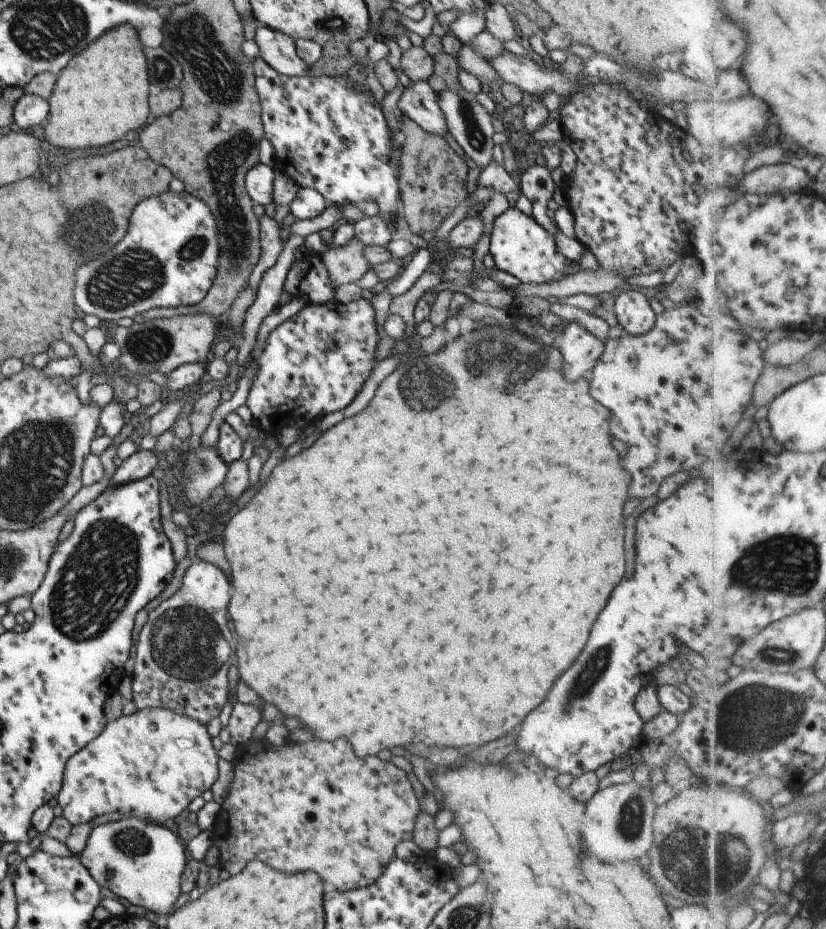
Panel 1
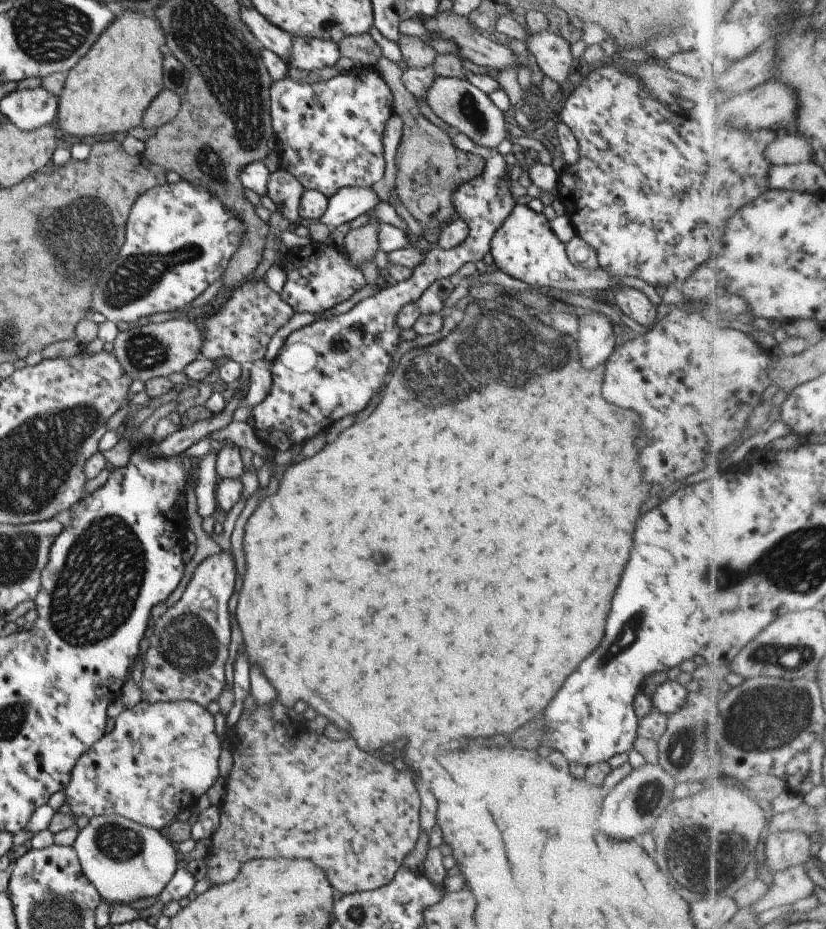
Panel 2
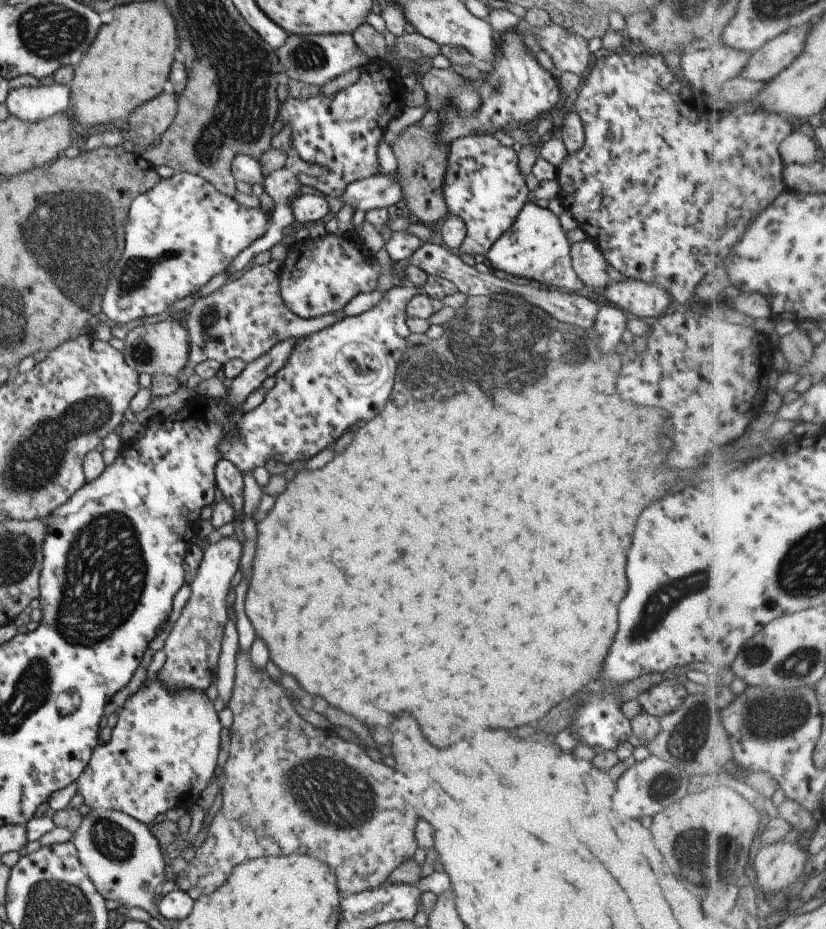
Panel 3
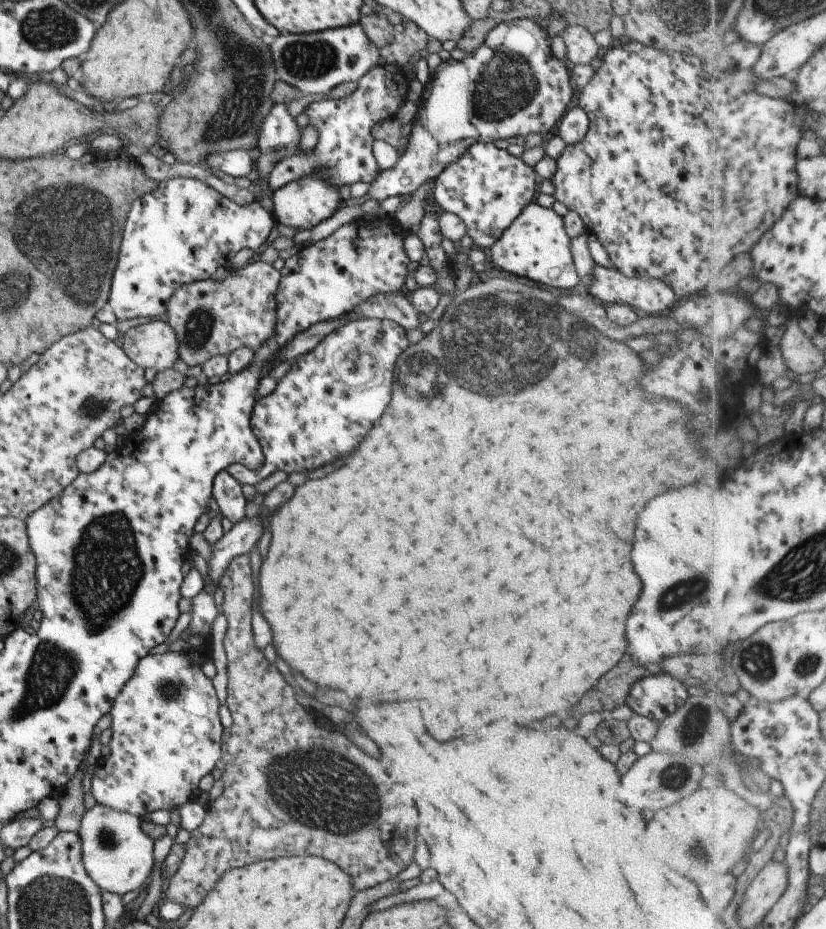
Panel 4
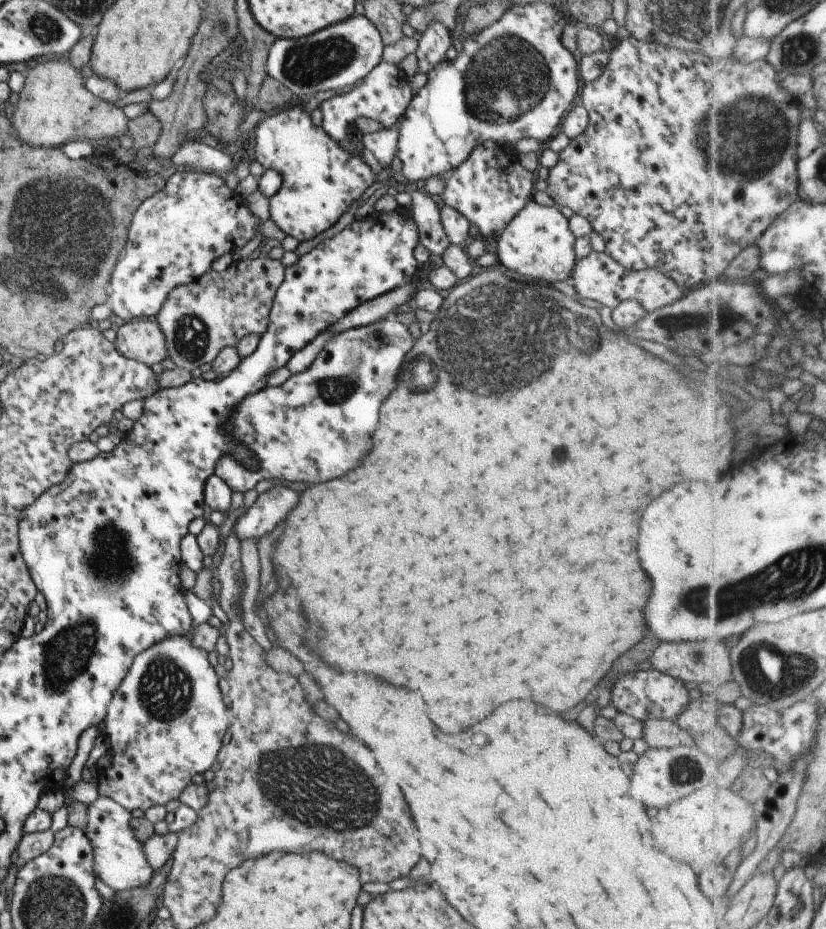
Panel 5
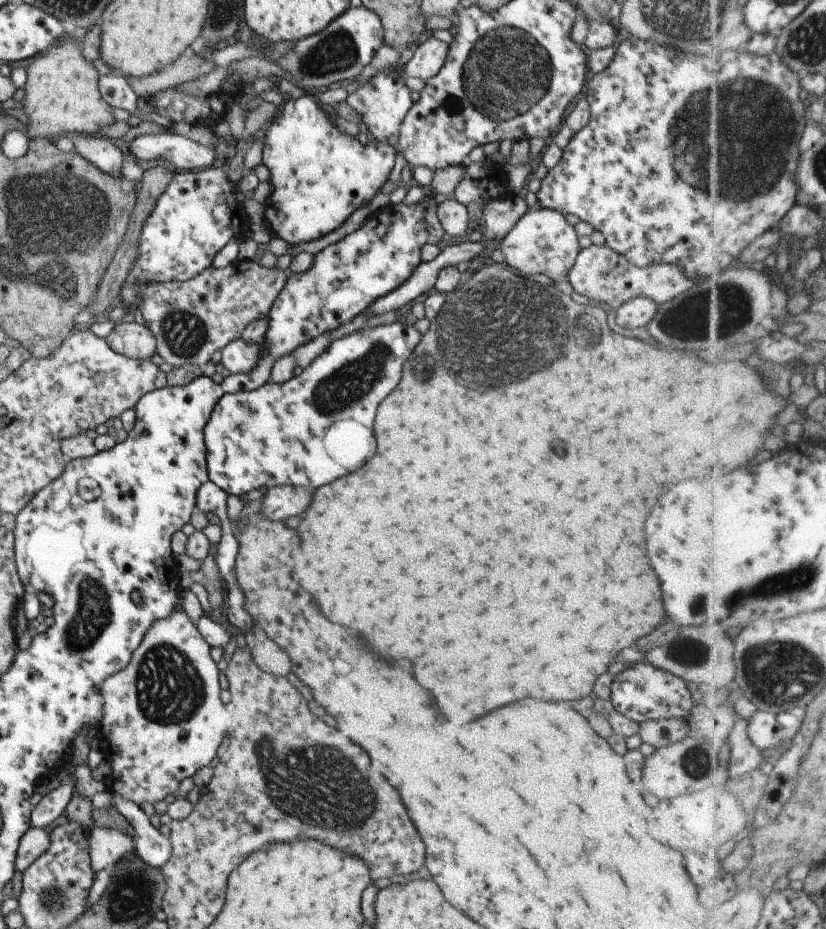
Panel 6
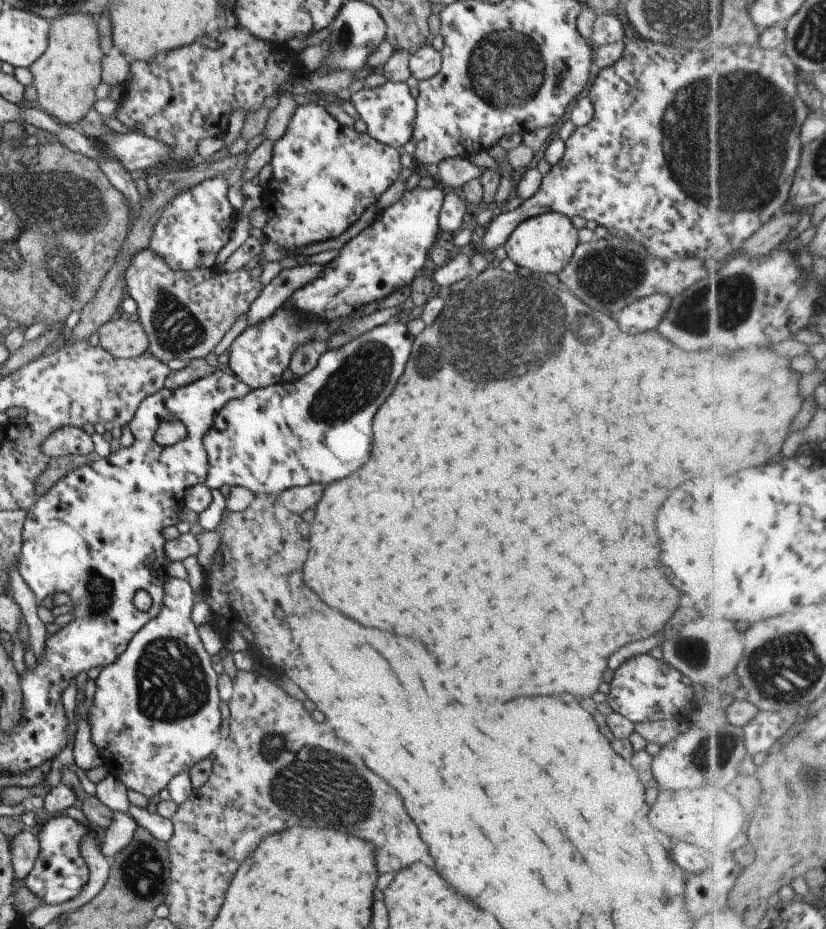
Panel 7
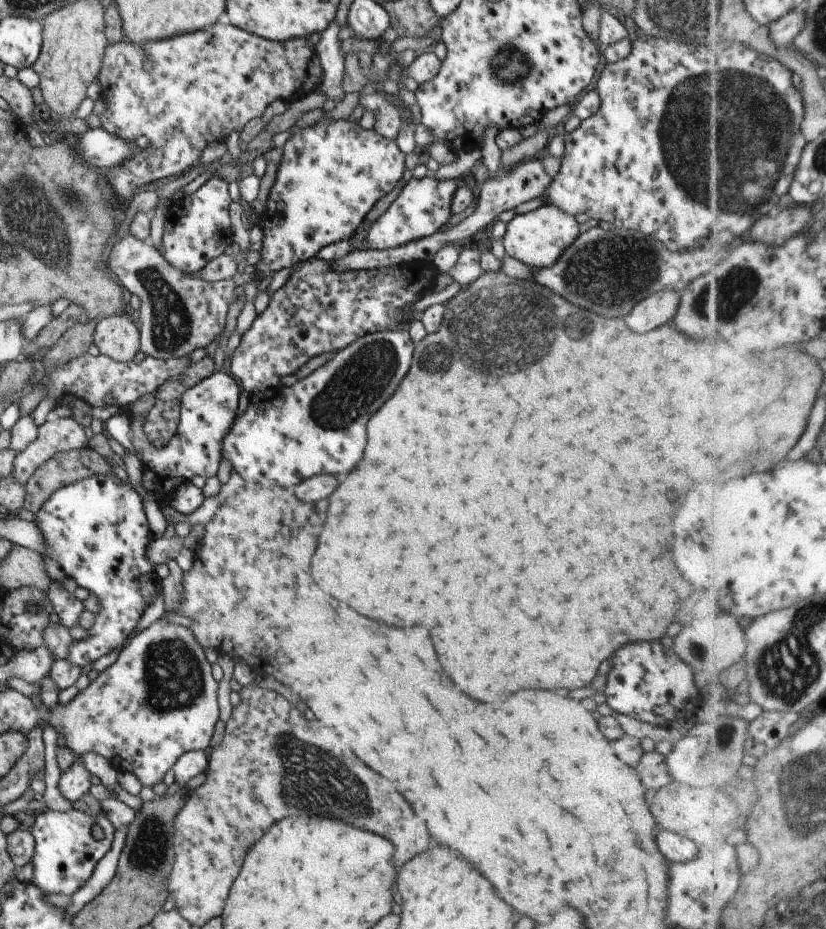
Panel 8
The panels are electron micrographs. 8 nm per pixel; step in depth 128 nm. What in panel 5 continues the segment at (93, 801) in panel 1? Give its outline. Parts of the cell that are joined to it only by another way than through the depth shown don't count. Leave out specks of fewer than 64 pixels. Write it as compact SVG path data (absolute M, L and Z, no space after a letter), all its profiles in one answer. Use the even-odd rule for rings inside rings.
M175 634L169 638L165 636L136 654L127 674L113 692L103 718L102 735L107 745L106 752L111 756L111 764L109 768L99 770L95 779L99 797L111 798L125 810L139 808L144 812L149 807L164 806L169 800L177 799L195 774L209 770L217 759L229 719L217 679L213 667L207 662L207 652L193 646L185 634Z

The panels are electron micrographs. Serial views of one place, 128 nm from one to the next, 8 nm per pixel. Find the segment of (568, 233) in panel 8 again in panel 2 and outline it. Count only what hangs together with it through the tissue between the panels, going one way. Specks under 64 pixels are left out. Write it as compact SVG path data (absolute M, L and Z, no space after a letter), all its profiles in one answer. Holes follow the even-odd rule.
M515 203L509 216L495 230L489 240L489 254L501 272L539 289L555 288L581 294L585 290L606 289L619 282L619 277L607 276L600 268L583 270L573 266L566 256L565 244L551 232L550 221L541 212L535 212L523 204Z

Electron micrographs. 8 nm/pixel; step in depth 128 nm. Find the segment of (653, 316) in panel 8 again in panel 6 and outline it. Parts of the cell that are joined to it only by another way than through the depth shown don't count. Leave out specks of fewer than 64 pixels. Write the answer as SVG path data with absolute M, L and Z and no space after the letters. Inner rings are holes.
M635 297L626 300L615 311L615 322L627 331L645 328L656 311L656 304L651 298Z

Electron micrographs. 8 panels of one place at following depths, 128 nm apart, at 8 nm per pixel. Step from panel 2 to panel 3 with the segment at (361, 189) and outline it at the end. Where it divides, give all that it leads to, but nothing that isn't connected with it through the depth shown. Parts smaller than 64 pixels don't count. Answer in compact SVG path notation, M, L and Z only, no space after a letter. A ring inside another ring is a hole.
M376 175L351 182L345 186L341 195L343 204L349 204L351 210L367 212L372 208L386 208L395 204L400 198L401 184L395 176Z

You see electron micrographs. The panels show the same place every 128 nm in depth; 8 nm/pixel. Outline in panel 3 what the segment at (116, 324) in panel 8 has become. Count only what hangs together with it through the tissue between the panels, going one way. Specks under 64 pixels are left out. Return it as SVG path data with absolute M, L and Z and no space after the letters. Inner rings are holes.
M166 319L157 323L142 324L129 330L123 341L122 356L125 364L135 372L149 374L167 374L180 376L183 366L188 363L189 336L187 330L177 320Z

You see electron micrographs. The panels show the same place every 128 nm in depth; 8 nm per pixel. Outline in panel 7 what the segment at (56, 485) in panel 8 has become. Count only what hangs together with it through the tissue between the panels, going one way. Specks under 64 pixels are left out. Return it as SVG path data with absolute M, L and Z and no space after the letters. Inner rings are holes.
M94 455L85 456L62 456L50 458L45 466L45 470L37 476L35 484L33 484L33 492L35 496L45 494L57 480L65 478L65 474L69 474L71 470L75 470L77 466L85 466L92 461Z

